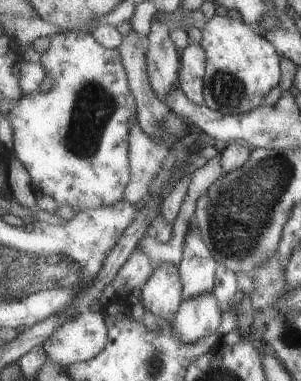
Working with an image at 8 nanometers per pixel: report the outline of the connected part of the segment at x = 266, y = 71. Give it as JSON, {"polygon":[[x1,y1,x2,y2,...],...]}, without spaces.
{"polygon":[[213,16,204,26,201,42,206,50,204,94,206,105,224,115,248,113,263,105,265,97,282,81,282,57,276,46,242,19]]}

